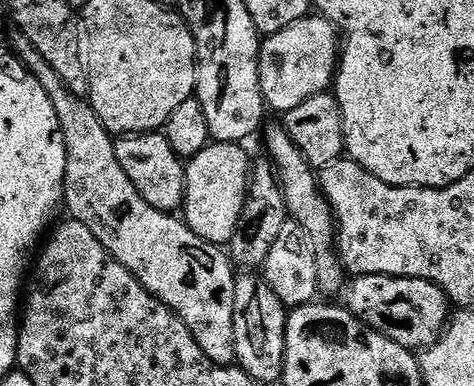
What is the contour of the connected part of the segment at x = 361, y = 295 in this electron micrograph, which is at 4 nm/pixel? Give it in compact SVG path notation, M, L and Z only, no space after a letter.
M358 274L344 287L343 302L360 322L414 352L434 346L451 317L449 297L435 284L418 278Z

